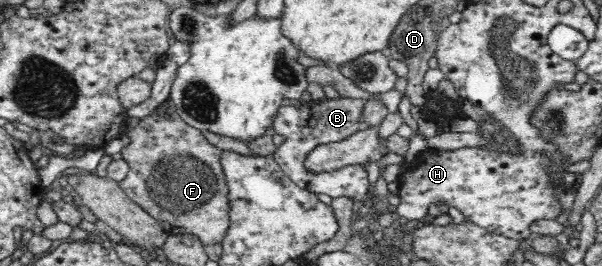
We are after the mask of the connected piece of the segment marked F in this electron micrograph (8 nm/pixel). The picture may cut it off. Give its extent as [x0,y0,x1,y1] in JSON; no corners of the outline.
[119,100,230,246]

